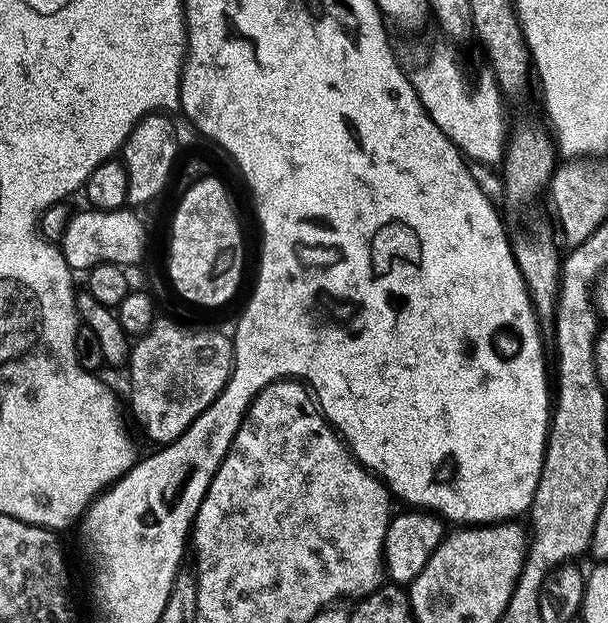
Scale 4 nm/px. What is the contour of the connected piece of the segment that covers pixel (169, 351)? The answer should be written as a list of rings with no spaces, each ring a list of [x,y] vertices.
[[[162,317],[155,318],[145,333],[133,340],[128,360],[130,411],[154,445],[165,445],[180,437],[188,425],[216,399],[230,379],[233,358],[233,340],[227,334],[224,336],[216,331],[194,331]]]

